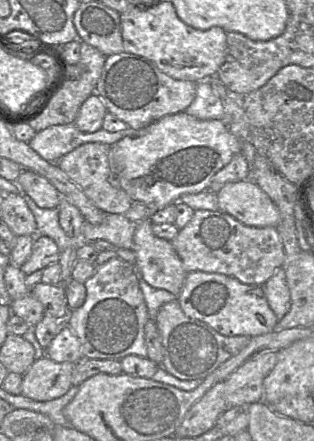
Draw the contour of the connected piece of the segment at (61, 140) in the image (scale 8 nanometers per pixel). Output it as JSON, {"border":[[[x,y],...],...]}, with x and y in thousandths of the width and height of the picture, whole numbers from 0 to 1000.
{"border":[[[220,279],[156,286],[115,299],[89,327],[137,361],[182,367],[197,354],[268,324],[312,322],[354,331],[430,297],[436,295],[411,288],[376,299],[347,299],[322,290],[306,299],[271,302],[255,297],[236,279]]]}

